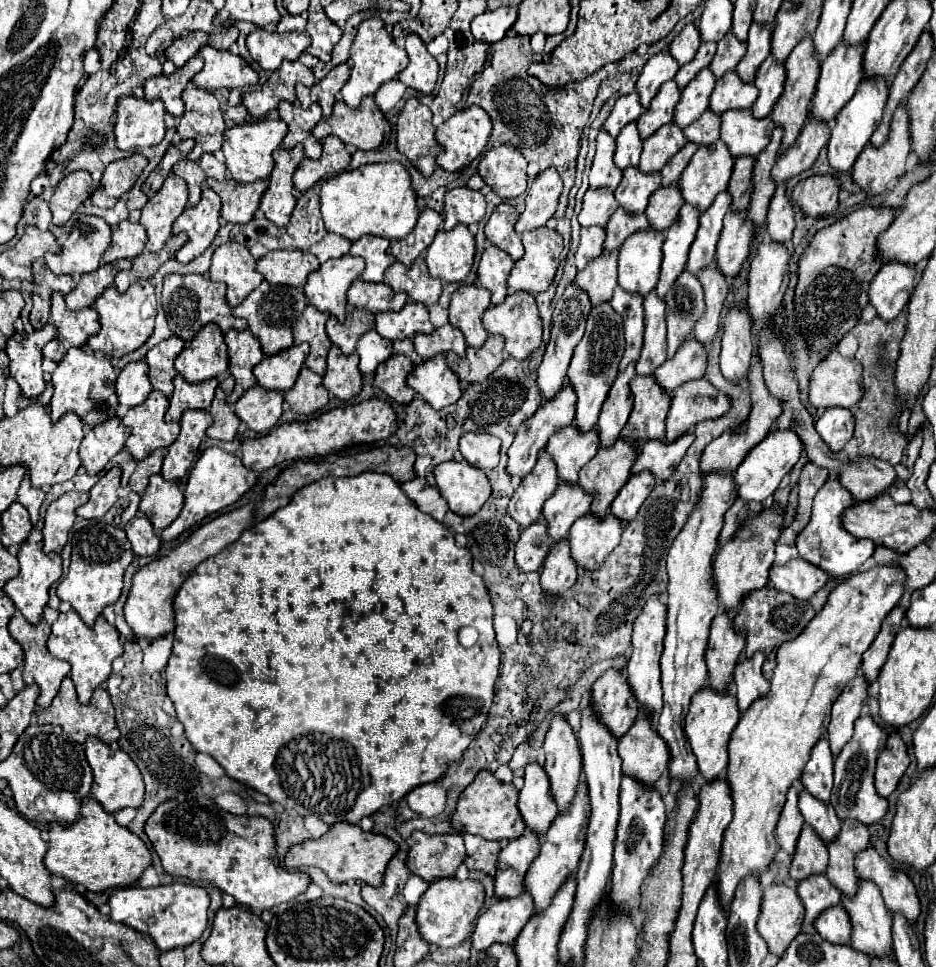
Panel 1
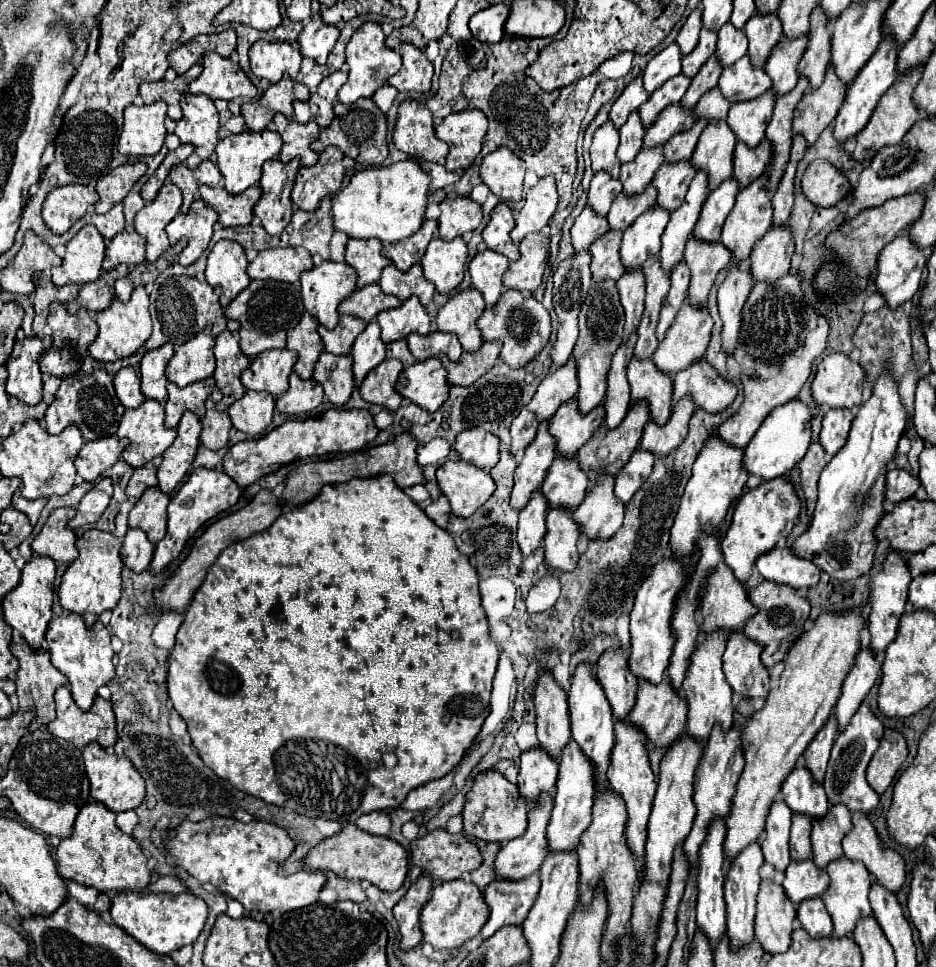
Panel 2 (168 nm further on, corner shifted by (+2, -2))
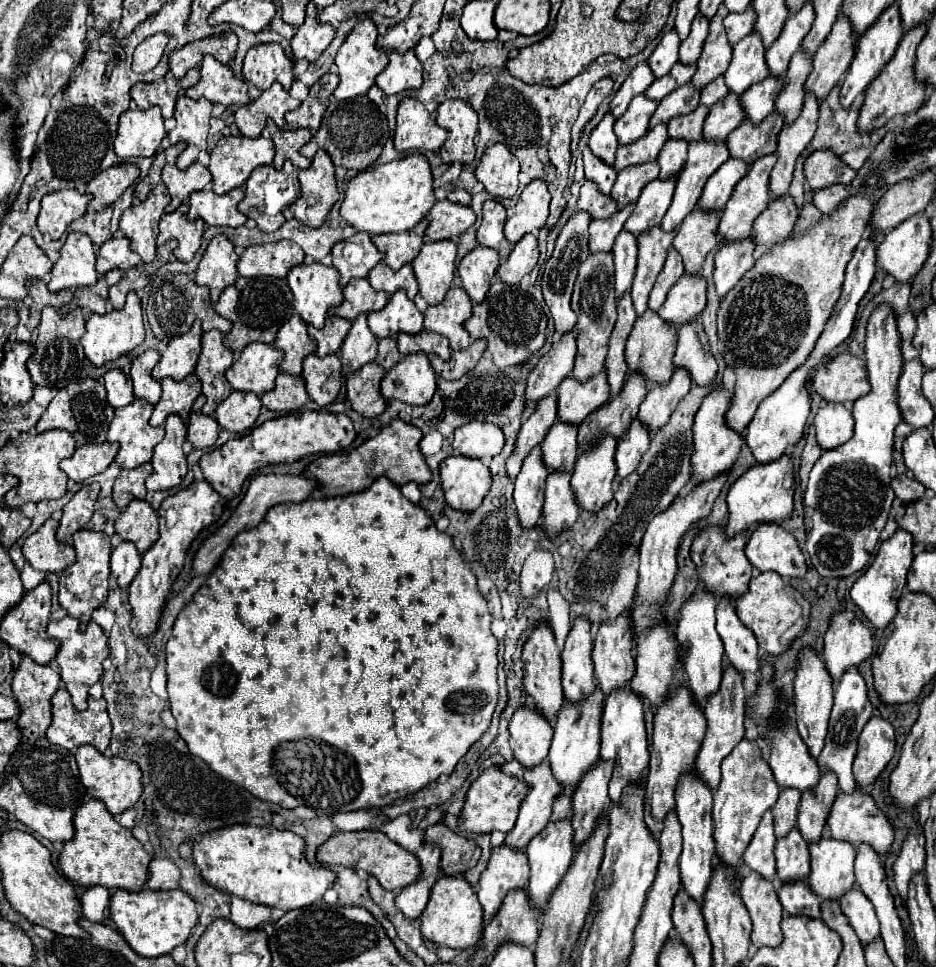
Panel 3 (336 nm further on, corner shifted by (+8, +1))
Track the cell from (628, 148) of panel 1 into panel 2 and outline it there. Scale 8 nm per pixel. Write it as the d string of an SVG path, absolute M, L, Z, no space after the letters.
M639 111L631 113L631 117L627 119L627 123L619 129L621 133L621 143L619 143L619 151L617 157L621 163L633 161L635 155L641 151L643 147L643 135L645 135L645 127L641 123Z

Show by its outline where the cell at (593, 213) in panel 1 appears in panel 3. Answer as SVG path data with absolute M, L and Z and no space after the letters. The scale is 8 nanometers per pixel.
M589 148L583 150L583 162L585 162L587 180L595 182L599 192L607 196L615 184L615 178L617 178L617 172L613 170L613 166L607 166L597 156L593 156L593 152Z

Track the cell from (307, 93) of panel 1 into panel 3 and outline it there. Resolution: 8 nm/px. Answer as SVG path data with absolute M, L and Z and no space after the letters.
M323 74L309 90L309 96L301 102L299 108L287 114L287 126L289 130L297 128L309 128L311 132L317 132L323 120L323 114L329 106L329 98L333 90L339 84L337 74Z

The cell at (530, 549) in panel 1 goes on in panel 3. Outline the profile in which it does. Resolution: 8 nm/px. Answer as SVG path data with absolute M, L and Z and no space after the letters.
M531 450L525 458L521 472L515 478L515 506L519 516L519 526L529 530L535 528L543 510L543 492L549 470L541 462L541 450Z

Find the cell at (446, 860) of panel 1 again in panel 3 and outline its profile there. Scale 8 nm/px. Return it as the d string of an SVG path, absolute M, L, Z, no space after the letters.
M435 824L425 830L423 842L437 844L441 848L441 870L445 876L457 876L473 868L481 856L481 848L475 840L455 834L445 824Z

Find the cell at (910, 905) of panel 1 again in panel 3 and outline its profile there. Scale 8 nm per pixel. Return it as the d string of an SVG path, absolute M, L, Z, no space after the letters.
M857 788L857 794L839 794L837 796L837 800L831 808L831 814L827 818L827 826L829 826L829 832L835 840L851 842L855 846L869 844L879 856L885 856L893 844L893 828L891 828L889 820L875 806L873 798L869 794L861 792L861 788Z

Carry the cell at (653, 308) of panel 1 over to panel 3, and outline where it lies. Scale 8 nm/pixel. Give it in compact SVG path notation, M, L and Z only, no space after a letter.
M659 226L657 230L649 230L649 234L643 234L641 238L637 238L639 258L637 258L637 274L631 290L637 316L643 316L647 310L649 294L665 264L667 250L671 248L671 240L673 240L673 234L665 234Z

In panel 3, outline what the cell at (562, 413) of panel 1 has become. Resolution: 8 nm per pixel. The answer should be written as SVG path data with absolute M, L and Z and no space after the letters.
M575 330L561 336L553 344L553 348L539 360L535 370L529 374L525 392L525 400L529 406L535 406L539 400L553 394L555 388L571 374L577 352L575 336L577 336Z

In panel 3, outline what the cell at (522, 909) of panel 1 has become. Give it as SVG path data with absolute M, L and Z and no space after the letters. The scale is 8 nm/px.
M507 846L493 848L489 866L479 878L479 902L483 906L483 920L489 922L501 908L511 890L523 890L529 882L527 856Z

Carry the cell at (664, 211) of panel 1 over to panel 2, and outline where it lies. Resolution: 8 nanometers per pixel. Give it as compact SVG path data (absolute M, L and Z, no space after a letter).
M691 161L663 163L651 181L651 185L659 191L657 205L661 205L669 211L675 211L683 203L685 193L689 189L689 183L695 177L695 173L697 171L691 165Z

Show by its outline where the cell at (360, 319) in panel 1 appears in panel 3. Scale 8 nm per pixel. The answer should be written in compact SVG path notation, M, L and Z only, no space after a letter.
M329 316L321 330L309 326L309 336L317 342L317 354L319 356L335 354L341 348L349 328L351 328L351 322L339 316Z

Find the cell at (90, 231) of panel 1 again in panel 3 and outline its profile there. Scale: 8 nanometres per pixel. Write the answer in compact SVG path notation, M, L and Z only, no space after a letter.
M69 232L61 256L51 270L51 280L47 284L49 290L75 290L79 286L91 286L97 280L99 276L95 272L95 250L91 238L81 232Z

